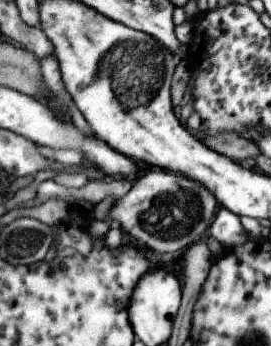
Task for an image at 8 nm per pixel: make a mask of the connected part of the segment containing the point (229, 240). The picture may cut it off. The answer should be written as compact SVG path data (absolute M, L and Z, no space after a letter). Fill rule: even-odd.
M224 208L215 211L214 219L208 225L208 231L210 237L218 241L226 250L242 245L249 237L242 228L239 217Z

